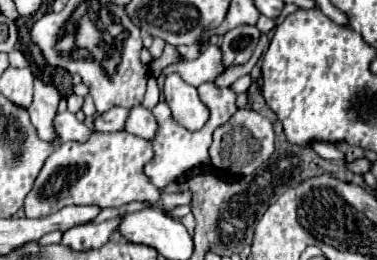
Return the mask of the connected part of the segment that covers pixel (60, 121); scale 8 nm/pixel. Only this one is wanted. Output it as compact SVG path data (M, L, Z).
M71 111L57 113L57 117L53 119L53 129L57 129L59 141L85 141L91 135L91 129L77 121Z

